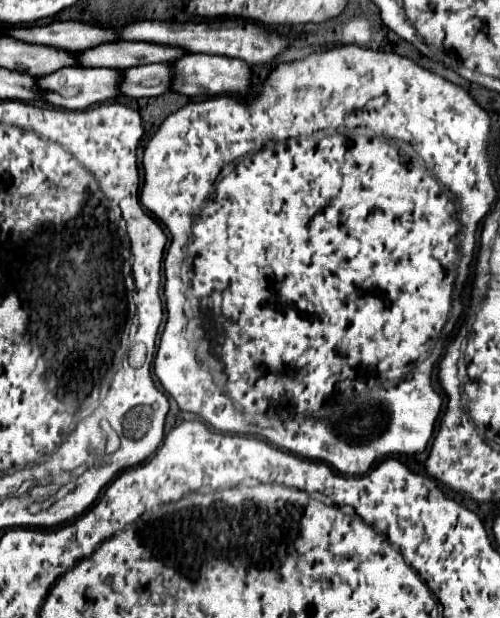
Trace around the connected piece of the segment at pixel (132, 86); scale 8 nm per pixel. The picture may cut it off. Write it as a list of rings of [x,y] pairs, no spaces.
[[[168,63],[138,65],[122,73],[120,93],[128,97],[158,97],[170,89]]]

